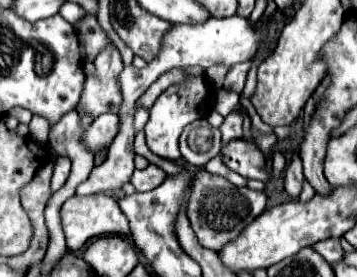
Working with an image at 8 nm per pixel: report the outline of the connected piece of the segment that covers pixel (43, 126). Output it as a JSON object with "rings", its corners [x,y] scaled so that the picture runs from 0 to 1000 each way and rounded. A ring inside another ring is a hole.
{"rings":[[[95,415],[90,437],[84,437],[84,495],[106,516],[129,516],[134,509],[134,473],[140,473],[140,444],[123,422]]]}

